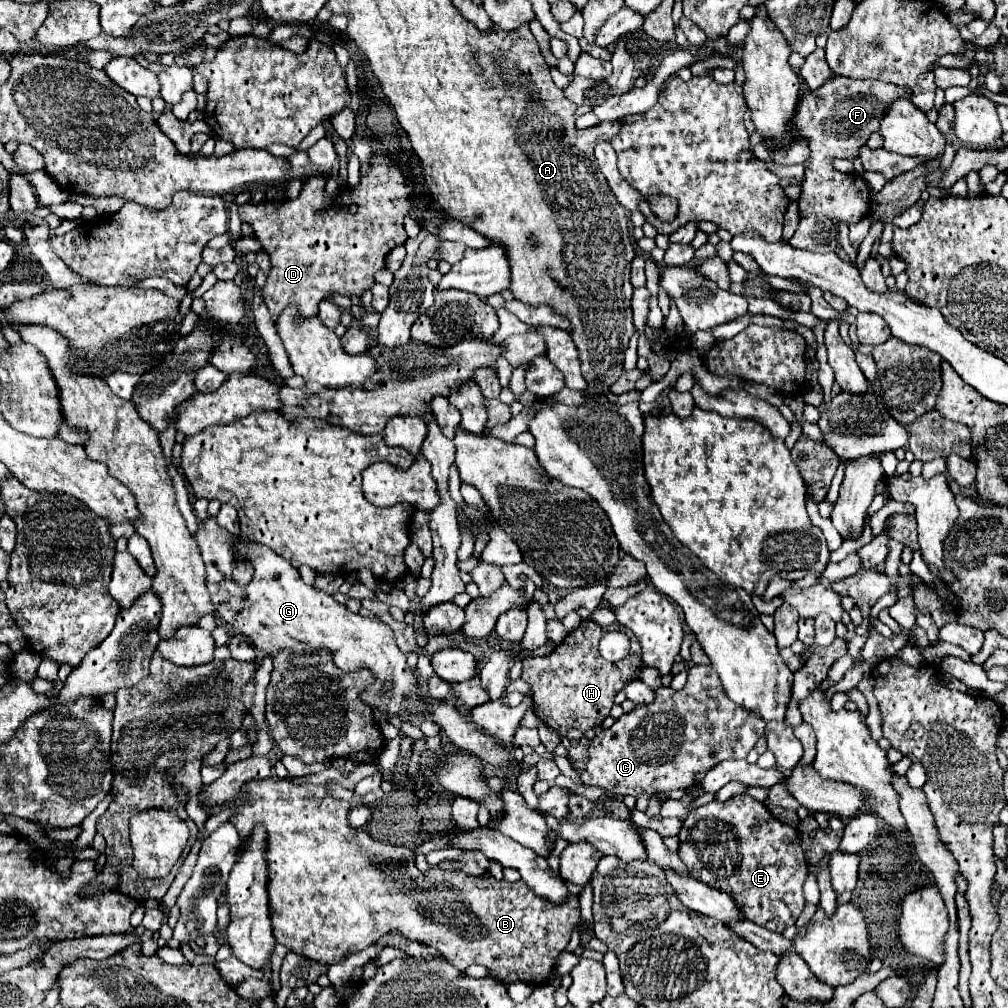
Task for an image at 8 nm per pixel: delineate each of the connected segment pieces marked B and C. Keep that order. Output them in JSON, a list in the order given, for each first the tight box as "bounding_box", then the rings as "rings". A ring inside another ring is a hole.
[{"bounding_box":[230,775,580,987],"rings":[[[272,775],[262,781],[246,781],[240,793],[244,793],[246,799],[230,817],[238,833],[242,833],[242,845],[238,851],[244,849],[254,827],[264,823],[268,837],[268,905],[274,937],[294,953],[332,965],[350,953],[370,947],[384,933],[400,929],[408,939],[436,947],[462,971],[472,963],[484,965],[492,979],[506,987],[516,981],[532,983],[536,987],[550,983],[556,957],[568,945],[570,935],[580,921],[578,897],[570,895],[566,905],[550,905],[546,897],[538,897],[524,881],[496,881],[492,875],[480,879],[458,871],[442,871],[438,865],[434,865],[428,875],[420,875],[416,863],[406,859],[412,857],[412,849],[374,841],[366,831],[354,829],[348,823],[352,803],[334,799],[324,785],[294,785]],[[426,877],[438,877],[434,879],[436,885],[432,889],[422,885],[422,879]],[[444,877],[462,877],[464,885],[460,883],[460,887],[454,889],[452,879],[446,881]]]},{"bounding_box":[568,665,764,797],"rings":[[[694,665],[688,671],[688,681],[684,689],[658,689],[654,703],[642,707],[638,705],[632,713],[622,715],[610,729],[598,733],[590,741],[588,749],[582,749],[582,745],[570,747],[568,761],[578,771],[582,785],[604,787],[620,797],[670,793],[674,789],[688,789],[698,785],[702,777],[724,759],[746,759],[750,749],[764,735],[764,727],[764,721],[756,713],[734,705],[726,697],[718,673],[714,673],[712,665]]]}]

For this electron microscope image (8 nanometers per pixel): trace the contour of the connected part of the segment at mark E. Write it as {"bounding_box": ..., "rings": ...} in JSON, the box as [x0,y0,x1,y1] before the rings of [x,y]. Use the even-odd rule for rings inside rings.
{"bounding_box":[678,795,808,933],"rings":[[[740,795],[740,797],[728,799],[724,803],[712,801],[708,805],[692,809],[690,815],[684,819],[678,839],[680,839],[678,855],[686,863],[690,873],[698,881],[734,897],[734,901],[738,903],[738,907],[750,921],[766,927],[768,931],[776,931],[776,933],[782,933],[786,927],[796,923],[796,919],[800,917],[804,903],[806,903],[802,885],[808,875],[808,863],[806,863],[804,851],[800,847],[798,831],[794,827],[774,819],[762,803],[758,803],[750,795]]]}

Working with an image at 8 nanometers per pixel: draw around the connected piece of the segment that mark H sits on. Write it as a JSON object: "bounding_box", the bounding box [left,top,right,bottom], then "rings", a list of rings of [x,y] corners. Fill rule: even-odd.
{"bounding_box":[522,621,644,735],"rings":[[[582,621],[578,629],[568,633],[568,637],[556,645],[556,649],[550,655],[544,657],[534,657],[526,655],[524,657],[524,671],[522,679],[530,685],[532,689],[532,699],[534,699],[534,713],[540,717],[544,725],[554,729],[558,735],[564,735],[570,729],[580,729],[588,731],[606,719],[614,705],[614,697],[618,691],[622,691],[622,685],[626,681],[634,681],[640,677],[640,669],[644,667],[642,661],[642,651],[640,643],[636,637],[632,637],[632,651],[636,655],[630,655],[626,661],[606,661],[598,653],[598,641],[606,631],[612,631],[610,627],[600,627],[594,621]]]}

